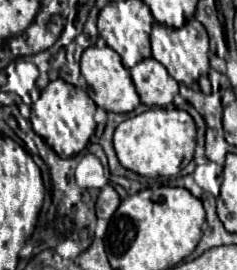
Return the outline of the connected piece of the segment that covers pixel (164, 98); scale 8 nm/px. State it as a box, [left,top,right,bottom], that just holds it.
[131,58,179,106]

